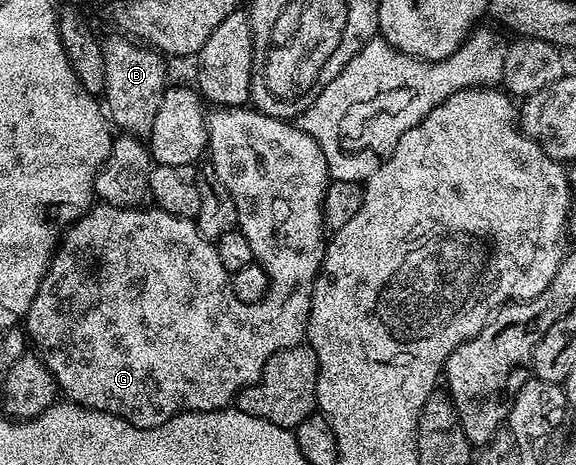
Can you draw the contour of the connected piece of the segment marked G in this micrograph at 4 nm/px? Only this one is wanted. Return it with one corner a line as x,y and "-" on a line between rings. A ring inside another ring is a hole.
94,205
81,219
71,223
59,242
58,250
54,252
40,289
36,289
36,297
24,320
29,342
38,346
37,354
41,362
54,374
57,390
59,387
67,400
95,407
98,411
110,411
137,427
164,425
164,421
183,411
216,411
225,408
239,391
262,376
268,357
286,347
282,344
282,335
290,339
290,347
297,347
306,339
306,327
298,327
298,335
290,335
290,331
286,331
286,327
290,327
290,319
286,319
286,315
282,315
282,327
274,323
274,315
266,315
266,319
258,315
258,319
254,319
254,303
240,301
230,292
230,275
224,265
220,265
217,246
199,233
194,219
181,219
157,209
146,210

